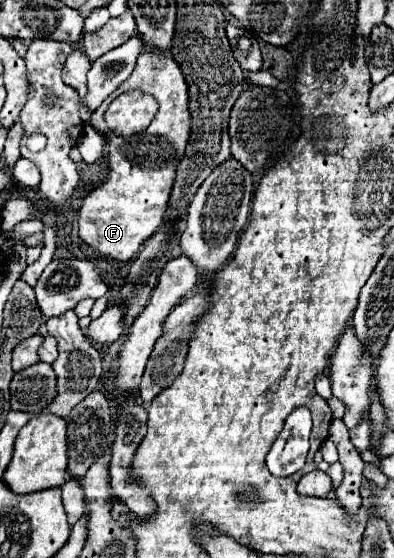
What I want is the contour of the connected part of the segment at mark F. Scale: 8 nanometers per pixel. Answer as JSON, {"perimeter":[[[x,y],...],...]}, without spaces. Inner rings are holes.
{"perimeter":[[[144,49],[136,61],[134,73],[116,89],[94,113],[90,125],[106,135],[110,149],[110,175],[108,179],[90,191],[80,207],[80,239],[88,243],[94,251],[116,261],[128,261],[136,257],[142,243],[152,237],[162,225],[166,213],[166,201],[170,201],[170,189],[174,183],[174,173],[178,161],[186,153],[190,139],[190,97],[188,85],[182,77],[180,65],[170,57],[170,51],[162,53],[156,49]],[[139,89],[154,95],[158,111],[154,121],[144,133],[130,139],[116,137],[104,123],[104,113],[108,105],[124,91]]]}

